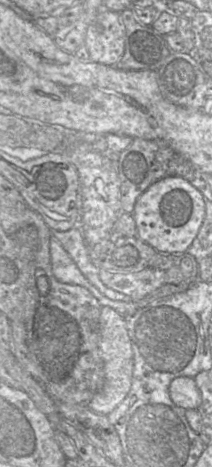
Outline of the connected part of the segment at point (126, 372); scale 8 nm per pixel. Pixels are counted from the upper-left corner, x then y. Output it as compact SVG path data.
M102 306L99 318L100 351L104 363L104 384L88 404L92 411L107 415L127 396L131 388L134 368L133 350L126 318L108 306Z

